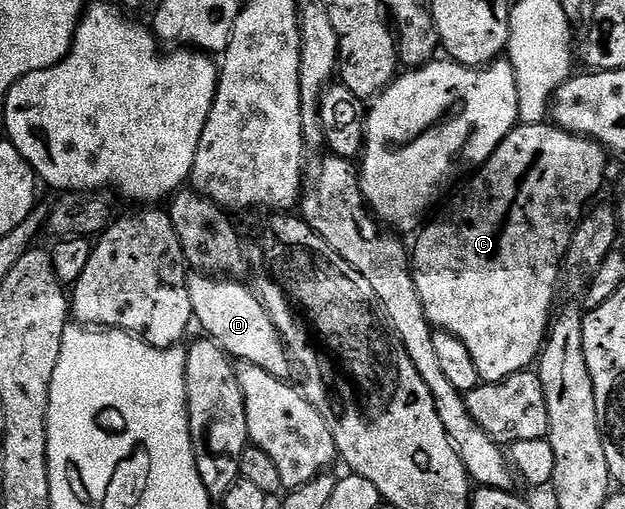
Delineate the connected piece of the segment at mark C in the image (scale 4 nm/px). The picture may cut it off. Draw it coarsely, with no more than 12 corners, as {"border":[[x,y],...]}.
{"border":[[515,126],[412,252],[483,384],[541,357],[608,153]]}

